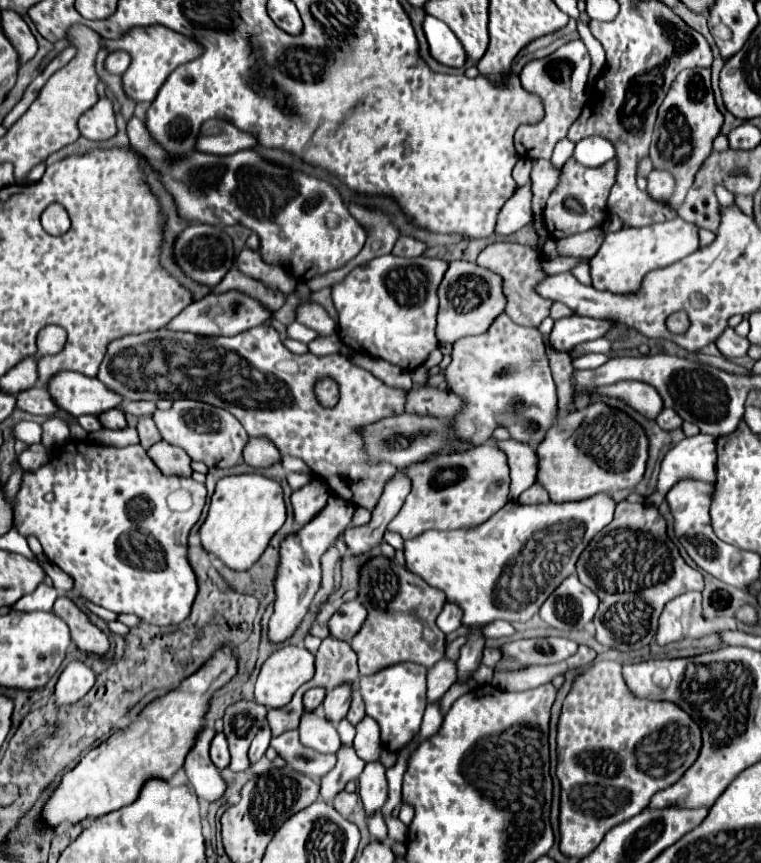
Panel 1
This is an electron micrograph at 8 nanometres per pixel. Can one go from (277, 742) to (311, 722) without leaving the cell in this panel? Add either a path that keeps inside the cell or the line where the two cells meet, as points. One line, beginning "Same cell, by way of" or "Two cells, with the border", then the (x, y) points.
Two cells, with the border (297, 730), (299, 731), (299, 742), (304, 747), (310, 748), (311, 750), (316, 750), (320, 753), (336, 754)

